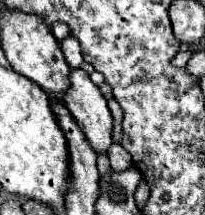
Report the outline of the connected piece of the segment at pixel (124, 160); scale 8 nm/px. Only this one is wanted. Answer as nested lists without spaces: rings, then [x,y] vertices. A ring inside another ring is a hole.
[[[111,144],[109,150],[107,150],[107,156],[109,156],[109,162],[111,162],[111,168],[115,170],[125,170],[129,166],[133,166],[131,162],[131,156],[121,148],[121,144]]]

